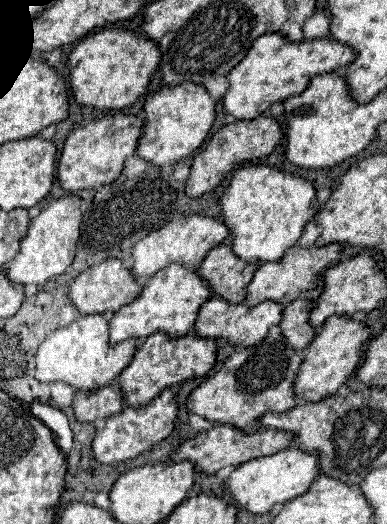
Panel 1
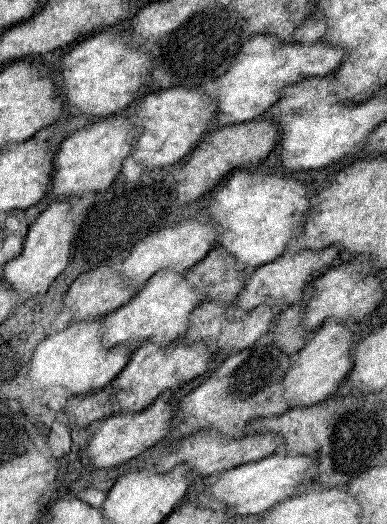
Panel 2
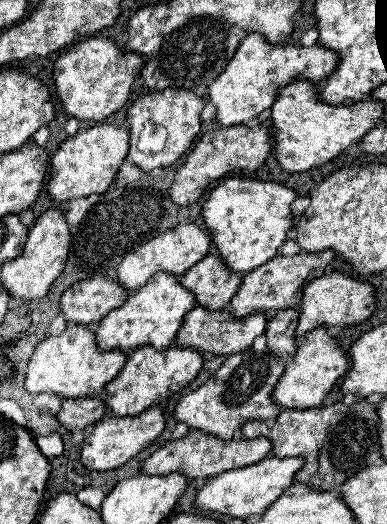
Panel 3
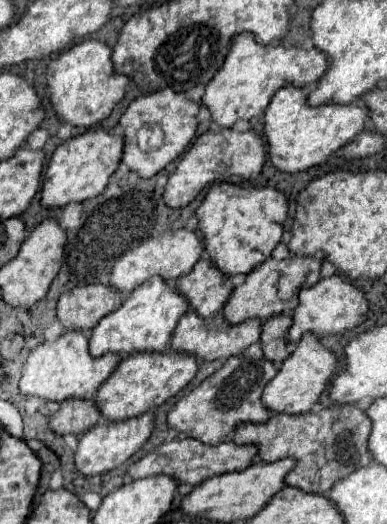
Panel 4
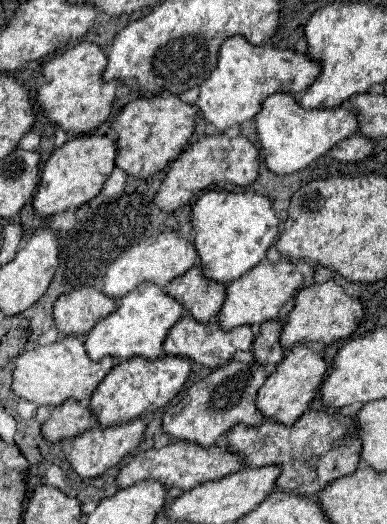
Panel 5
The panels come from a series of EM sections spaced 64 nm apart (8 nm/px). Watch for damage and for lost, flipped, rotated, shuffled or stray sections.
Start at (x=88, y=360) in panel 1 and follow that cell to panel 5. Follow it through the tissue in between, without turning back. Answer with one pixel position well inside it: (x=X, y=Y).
(x=47, y=376)

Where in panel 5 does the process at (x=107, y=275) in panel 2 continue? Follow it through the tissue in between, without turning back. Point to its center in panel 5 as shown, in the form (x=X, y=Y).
(x=75, y=314)

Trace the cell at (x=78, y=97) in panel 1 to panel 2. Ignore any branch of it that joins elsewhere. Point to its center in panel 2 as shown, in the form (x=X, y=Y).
(x=101, y=76)

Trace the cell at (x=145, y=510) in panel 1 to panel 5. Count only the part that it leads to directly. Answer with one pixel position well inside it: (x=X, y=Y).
(x=120, y=523)

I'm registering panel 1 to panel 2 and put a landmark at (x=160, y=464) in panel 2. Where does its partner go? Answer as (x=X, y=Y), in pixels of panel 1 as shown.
(x=160, y=464)

